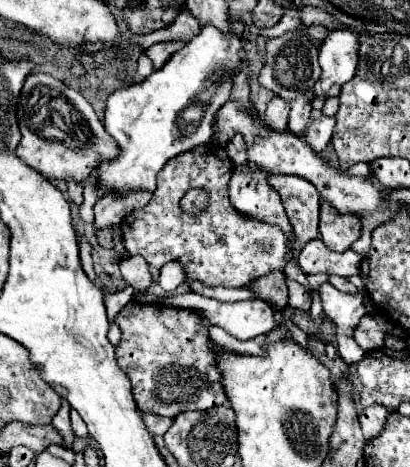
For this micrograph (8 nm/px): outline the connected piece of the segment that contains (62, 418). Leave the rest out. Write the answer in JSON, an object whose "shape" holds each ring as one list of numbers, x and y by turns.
{"shape":[[62,399,62,407,60,407,60,411,54,415,52,425,58,429,58,433,60,433,62,439,64,439,62,447,72,449,72,445,74,445,74,431,72,431,72,425,70,425,70,405,68,405,66,399]]}

